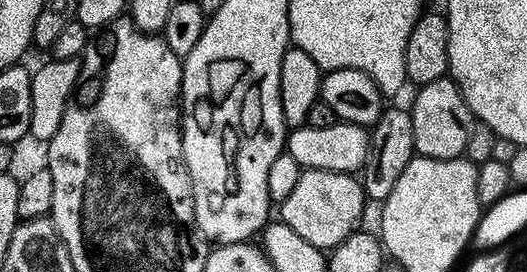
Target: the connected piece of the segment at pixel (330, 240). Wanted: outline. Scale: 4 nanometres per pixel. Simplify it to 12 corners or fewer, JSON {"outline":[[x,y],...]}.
{"outline":[[304,169],[279,220],[331,251],[361,228],[353,174]]}

